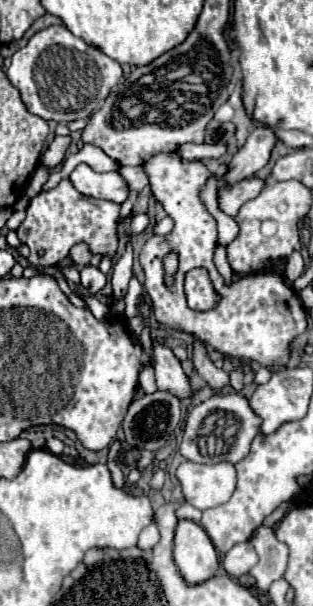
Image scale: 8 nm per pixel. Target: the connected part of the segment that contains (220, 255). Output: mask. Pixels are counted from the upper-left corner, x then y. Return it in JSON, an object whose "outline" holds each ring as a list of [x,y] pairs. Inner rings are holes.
{"outline":[[[218,246],[218,248],[216,248],[216,252],[214,252],[214,264],[216,264],[216,270],[222,274],[224,282],[226,282],[226,284],[230,284],[234,274],[232,274],[232,270],[230,270],[228,262],[226,262],[226,250],[224,250],[222,246]]]}

